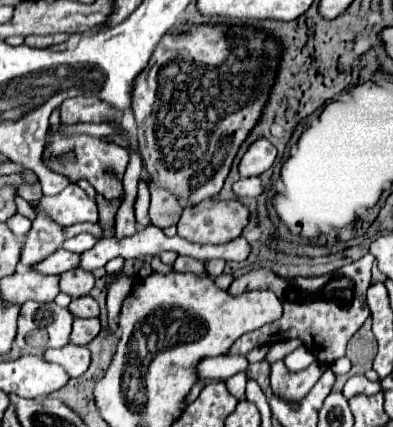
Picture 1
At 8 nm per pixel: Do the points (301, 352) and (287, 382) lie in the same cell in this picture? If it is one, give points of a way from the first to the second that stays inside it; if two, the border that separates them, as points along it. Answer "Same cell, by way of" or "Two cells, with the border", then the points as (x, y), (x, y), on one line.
Two cells, with the border (284, 362), (288, 371), (297, 373), (310, 367), (315, 360)

